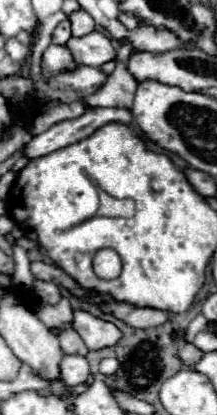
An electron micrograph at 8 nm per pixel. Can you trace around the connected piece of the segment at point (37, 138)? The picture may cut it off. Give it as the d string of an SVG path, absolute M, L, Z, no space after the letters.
M89 109L79 119L55 123L45 133L33 135L33 139L25 145L23 153L27 155L27 159L37 159L89 137L105 123L131 123L131 119L131 111L127 109Z

